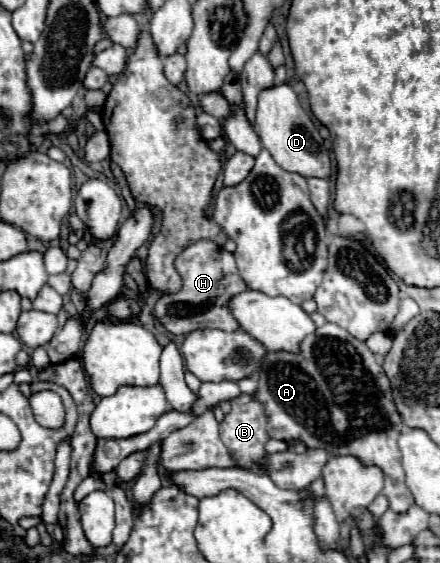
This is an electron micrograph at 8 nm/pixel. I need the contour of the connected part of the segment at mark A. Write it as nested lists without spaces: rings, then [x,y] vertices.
[[[325,323],[301,341],[297,353],[267,351],[257,373],[259,381],[253,399],[265,409],[269,437],[283,439],[287,443],[303,443],[307,449],[325,449],[331,455],[351,455],[367,467],[379,467],[385,475],[383,495],[389,499],[389,509],[395,513],[407,513],[407,509],[413,505],[413,495],[405,485],[405,473],[401,469],[397,449],[397,437],[403,429],[403,419],[395,407],[391,383],[383,371],[381,359],[373,355],[363,341],[355,339],[349,331],[335,323]]]

